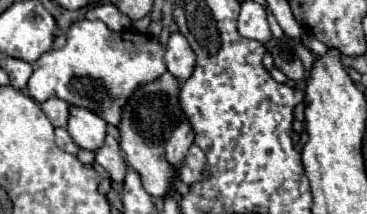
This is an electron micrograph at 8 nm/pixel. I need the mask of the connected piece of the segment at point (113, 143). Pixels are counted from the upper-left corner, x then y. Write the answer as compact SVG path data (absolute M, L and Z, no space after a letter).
M113 130L107 134L101 150L95 152L95 160L101 168L105 168L109 172L113 182L119 182L119 184L123 182L127 168L125 168L125 160L123 160L123 154L121 154L121 148L119 148L119 140L113 134Z

